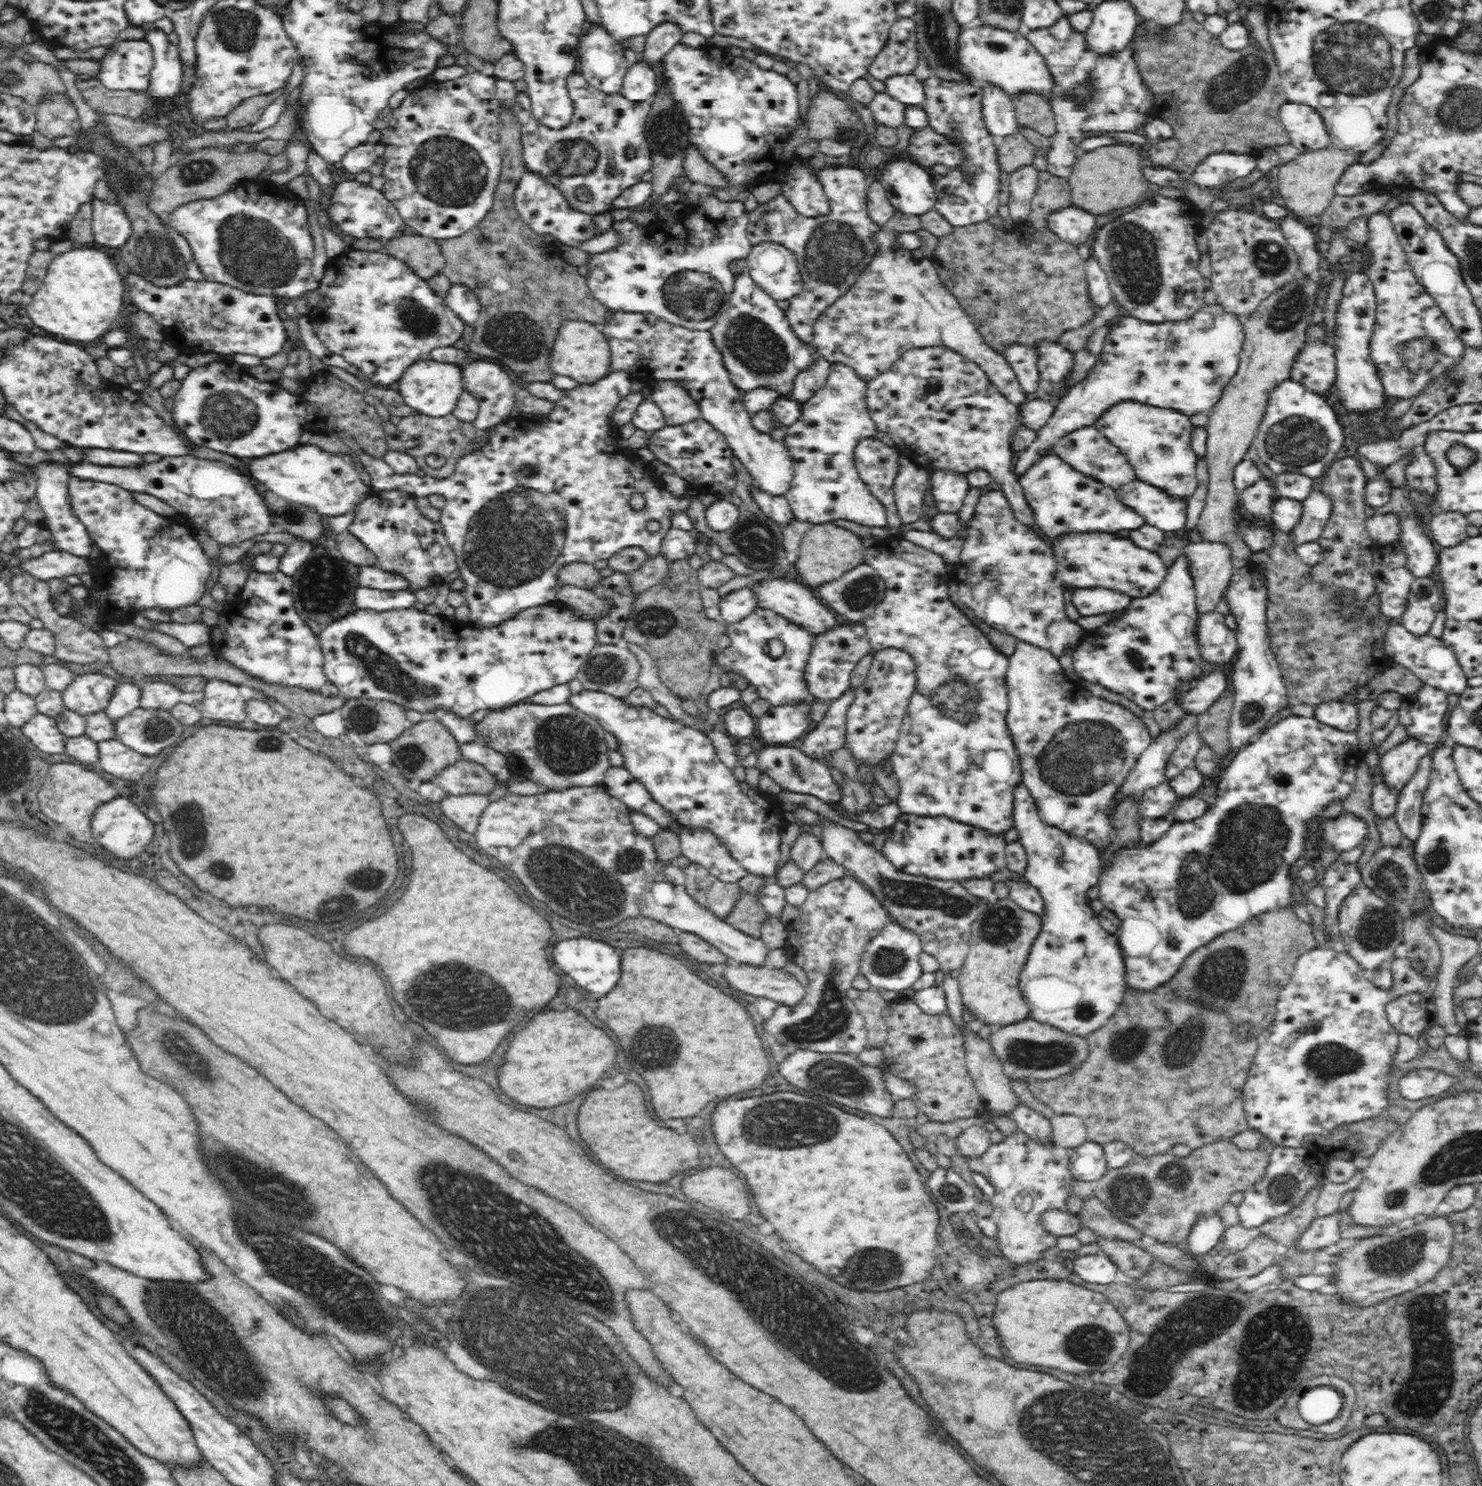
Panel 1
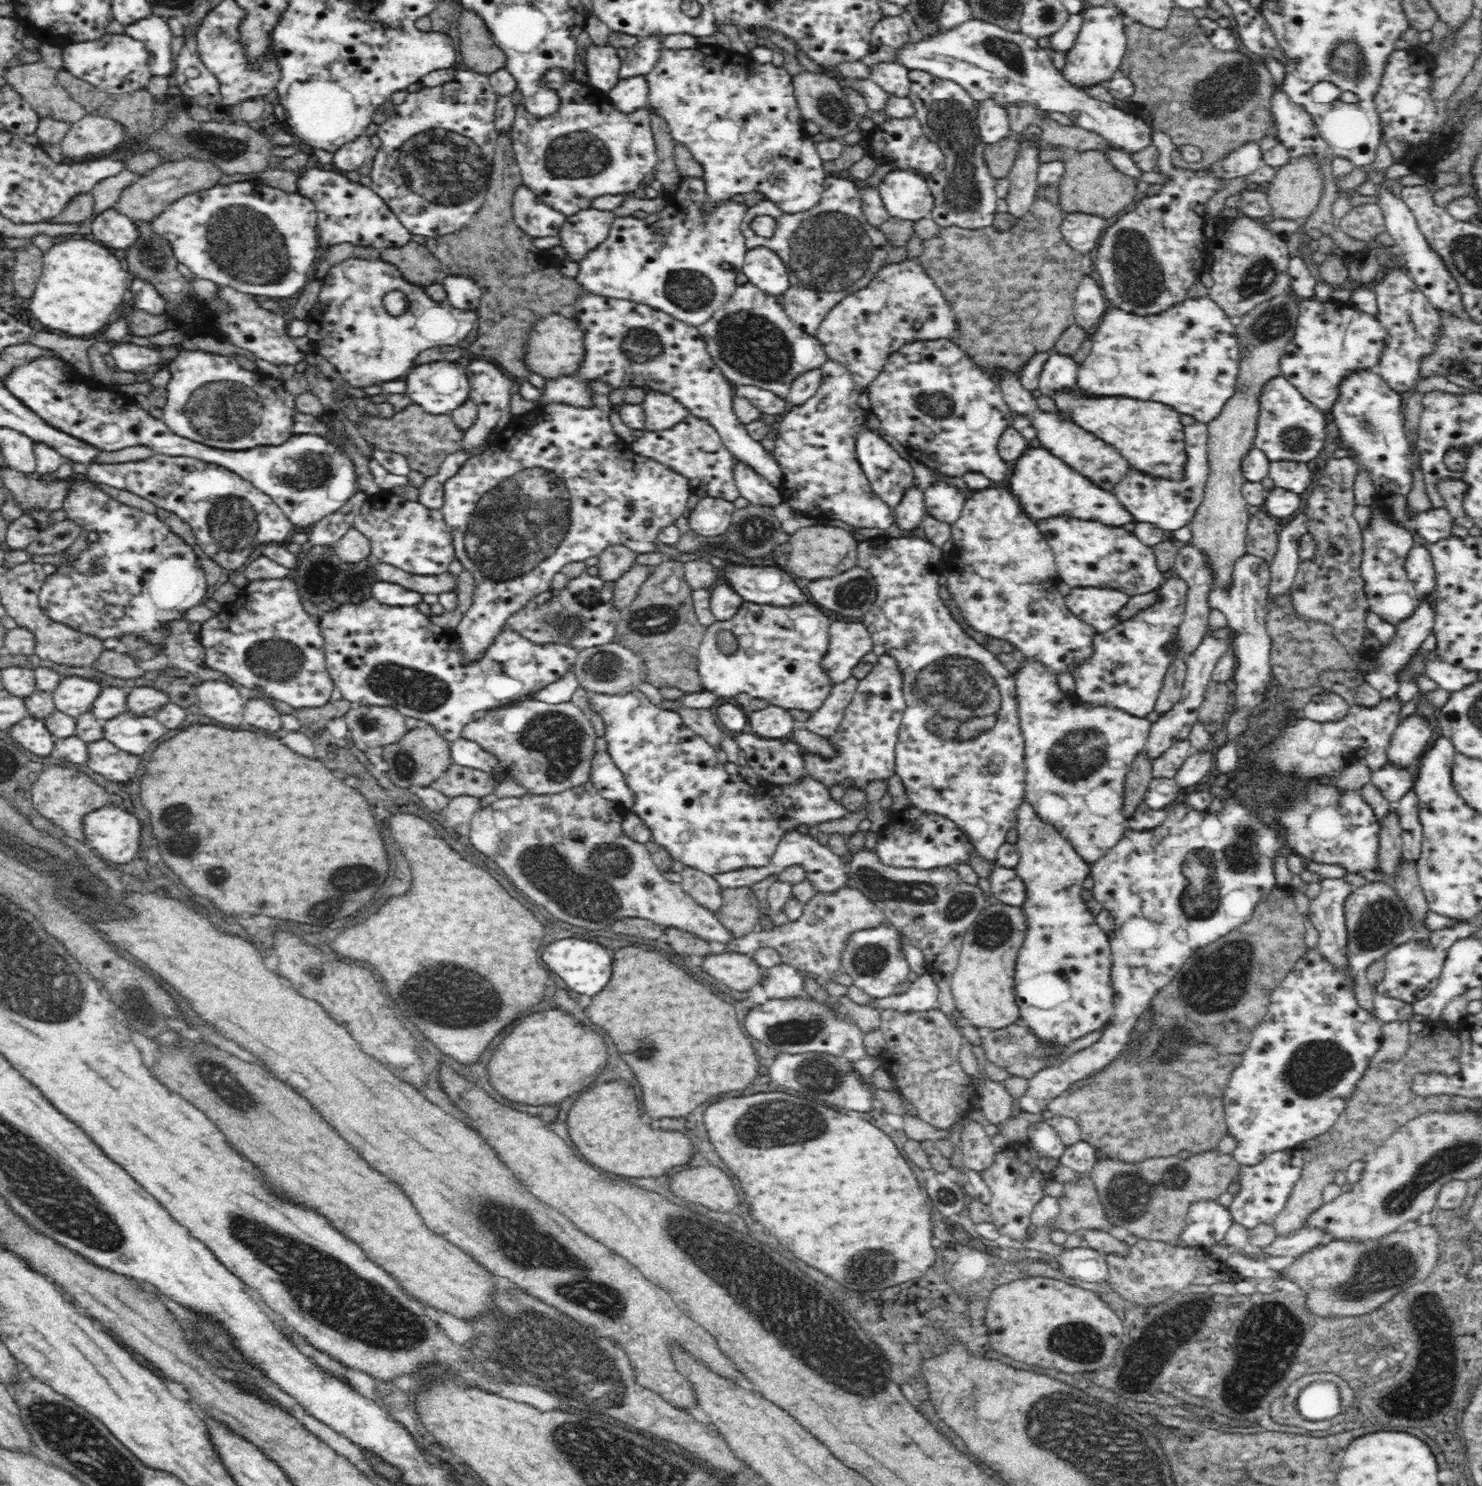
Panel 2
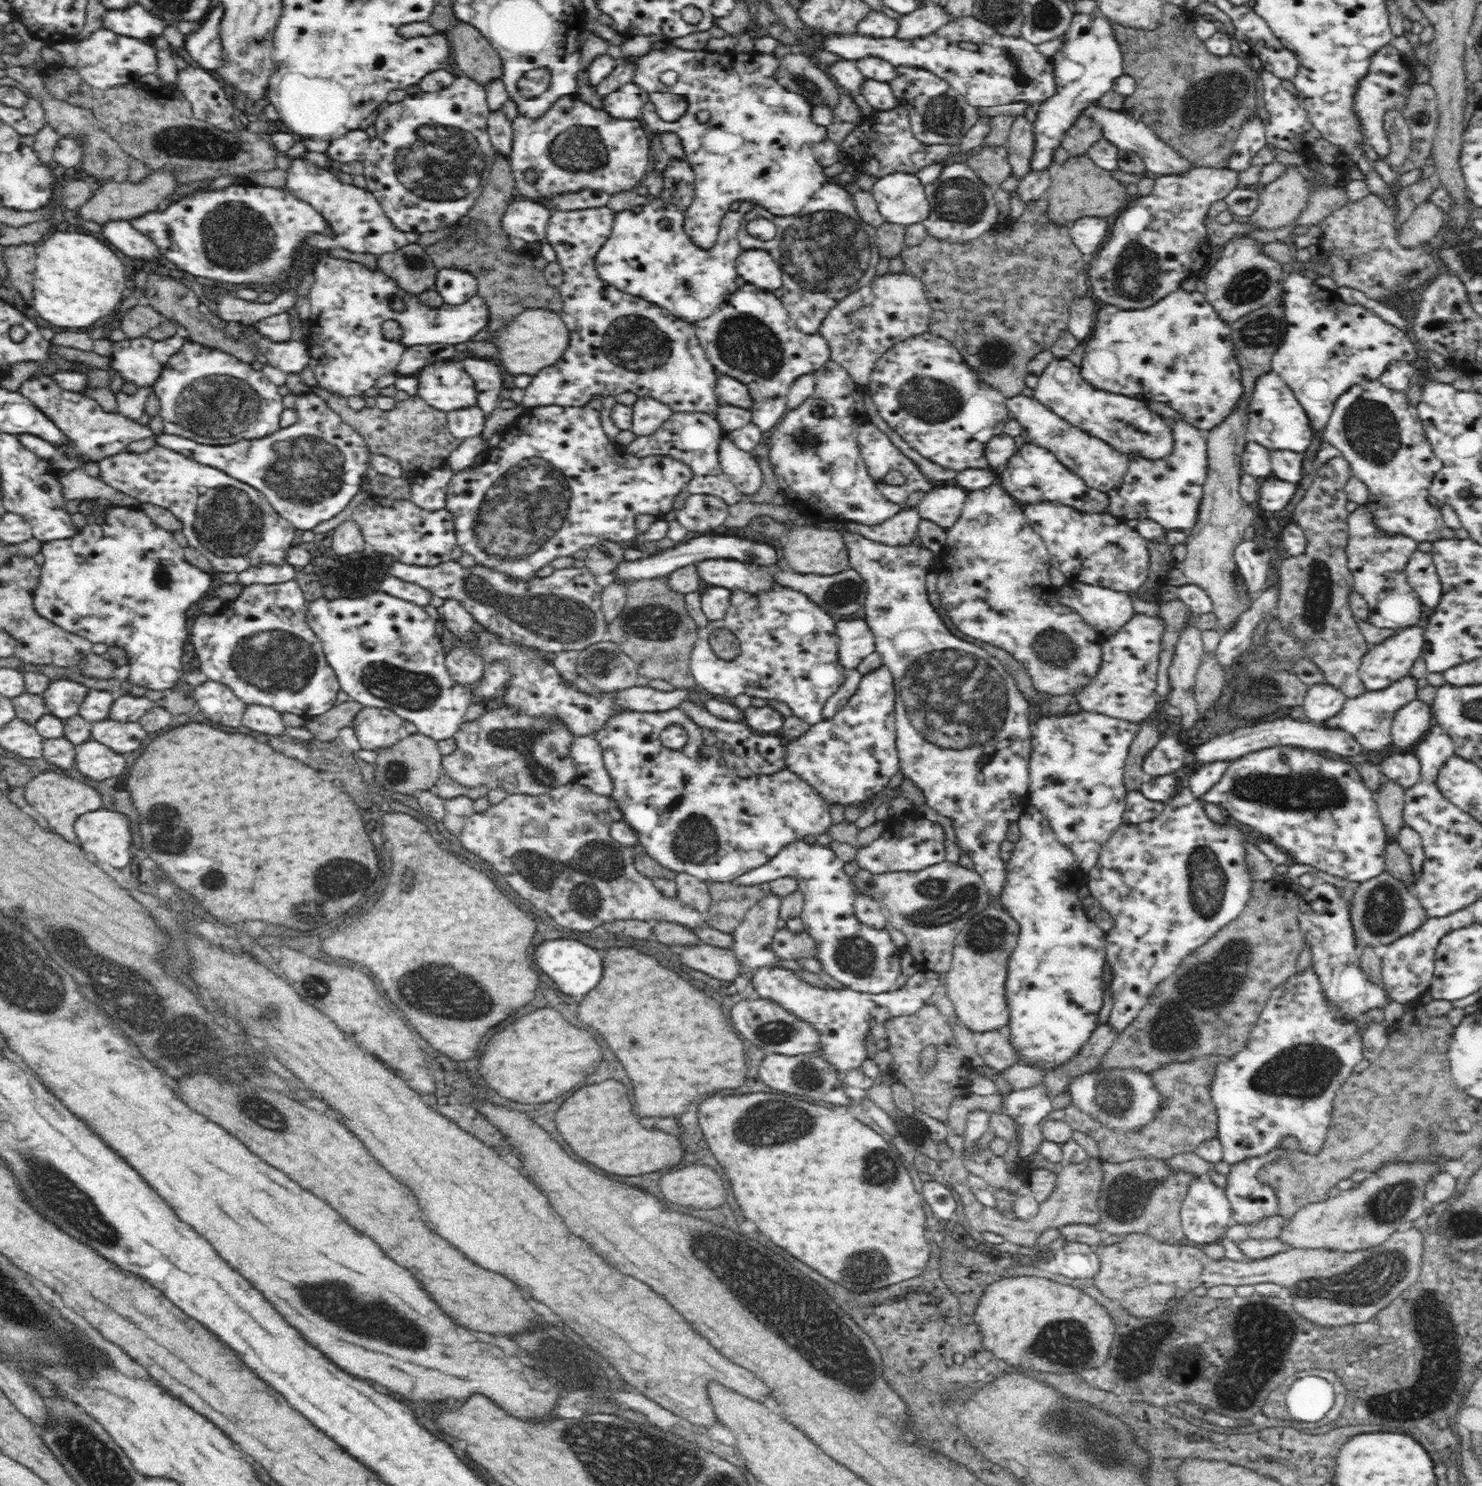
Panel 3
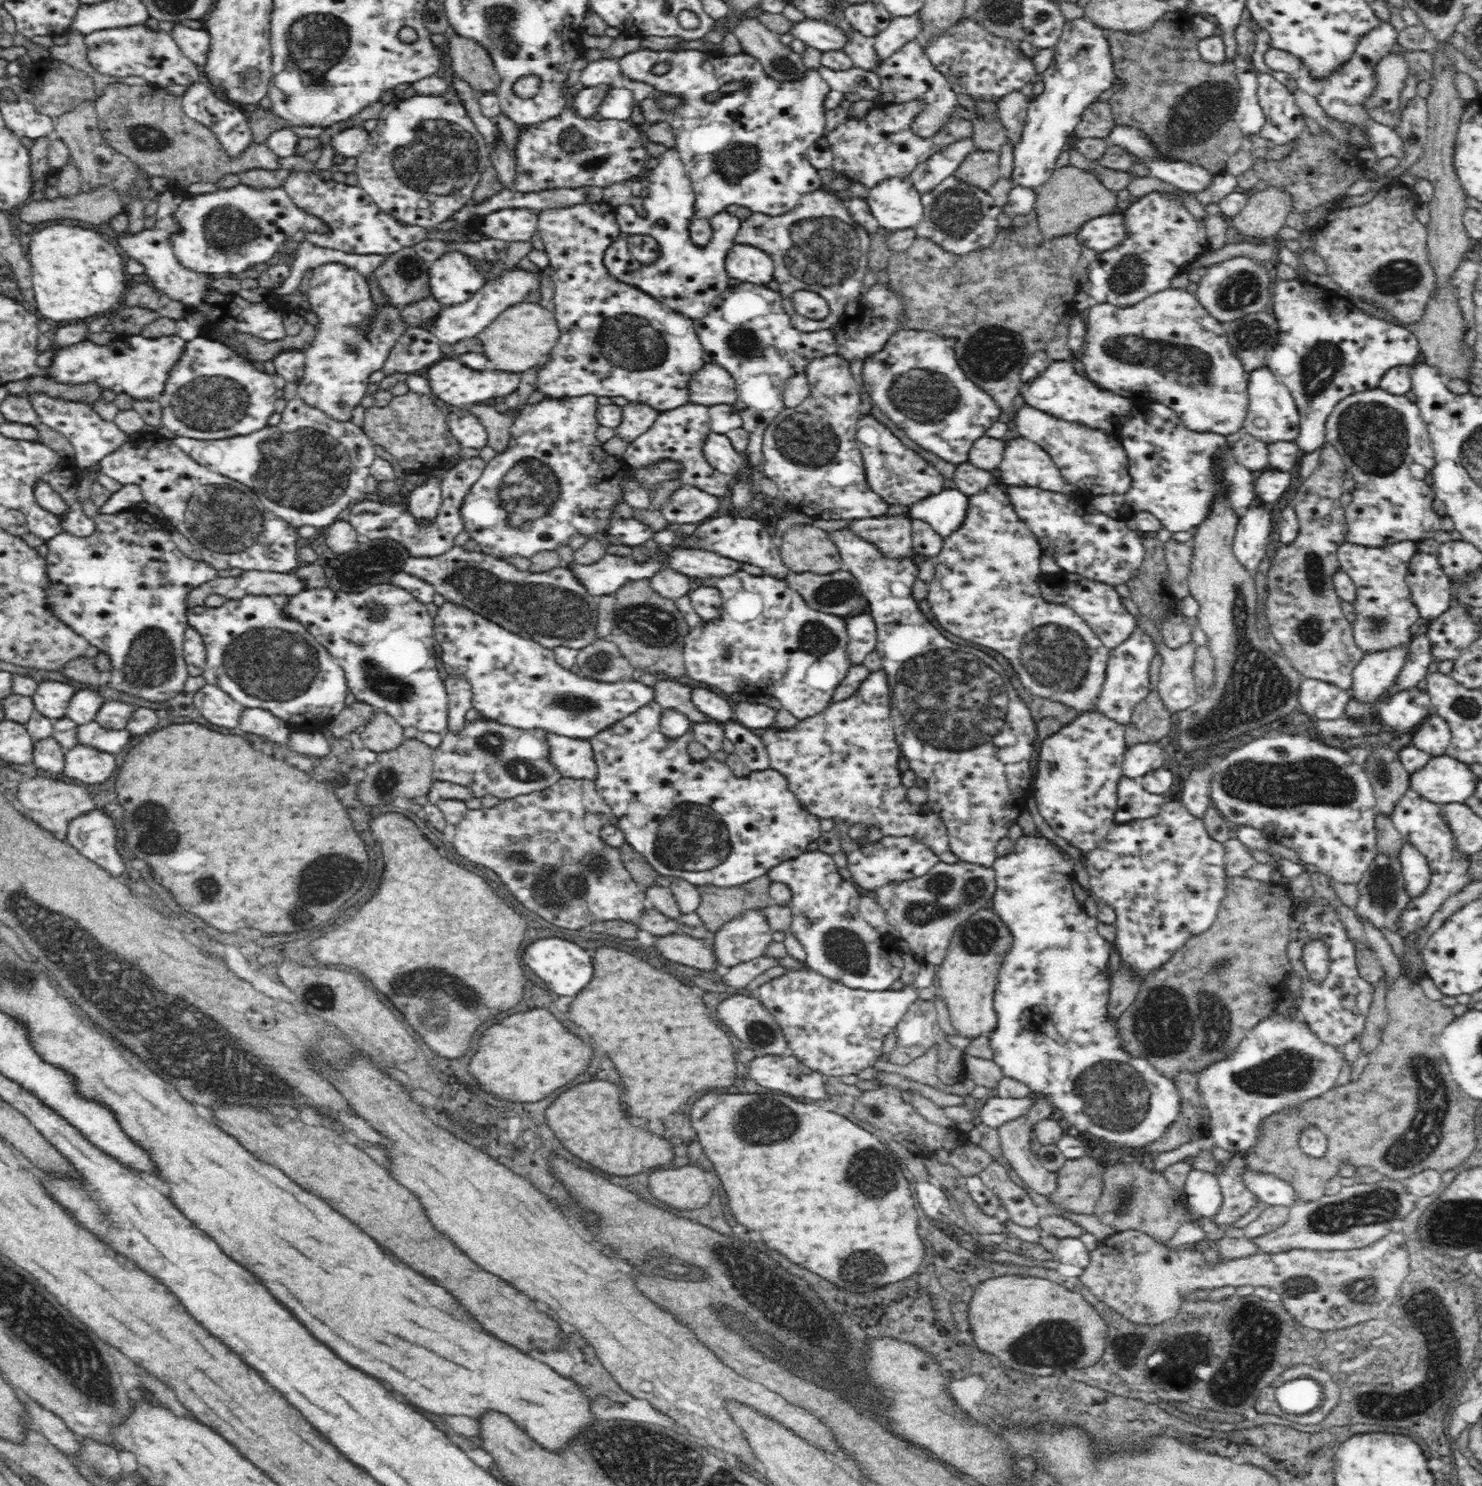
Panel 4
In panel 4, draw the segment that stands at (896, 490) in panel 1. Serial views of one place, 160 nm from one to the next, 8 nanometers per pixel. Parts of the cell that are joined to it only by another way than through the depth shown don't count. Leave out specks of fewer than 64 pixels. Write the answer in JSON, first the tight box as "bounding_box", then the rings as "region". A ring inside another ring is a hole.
{"bounding_box":[847,514,912,557],"region":[[[910,514],[856,519],[847,529],[862,537],[890,557],[912,556],[912,520]]]}

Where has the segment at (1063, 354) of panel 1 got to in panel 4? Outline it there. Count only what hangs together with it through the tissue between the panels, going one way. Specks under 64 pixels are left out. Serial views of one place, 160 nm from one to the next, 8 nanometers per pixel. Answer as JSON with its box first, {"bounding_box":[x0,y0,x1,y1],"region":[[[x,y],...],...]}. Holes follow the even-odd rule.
{"bounding_box":[1019,360,1135,436],"region":[[[1072,360],[1053,361],[1038,378],[1030,383],[1023,383],[1019,388],[1019,394],[1026,404],[1041,412],[1115,436],[1122,432],[1124,422],[1135,415],[1134,404],[1128,398],[1106,389],[1102,390],[1094,381],[1080,376],[1074,369]]]}

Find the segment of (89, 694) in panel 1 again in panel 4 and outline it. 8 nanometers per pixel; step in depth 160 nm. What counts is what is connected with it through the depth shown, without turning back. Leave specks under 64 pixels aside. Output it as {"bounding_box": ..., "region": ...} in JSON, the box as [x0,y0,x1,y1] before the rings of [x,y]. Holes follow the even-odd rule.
{"bounding_box":[33,681,76,719],"region":[[[42,681],[38,685],[36,694],[33,694],[35,710],[53,719],[66,717],[68,704],[74,698],[76,688],[64,682]]]}

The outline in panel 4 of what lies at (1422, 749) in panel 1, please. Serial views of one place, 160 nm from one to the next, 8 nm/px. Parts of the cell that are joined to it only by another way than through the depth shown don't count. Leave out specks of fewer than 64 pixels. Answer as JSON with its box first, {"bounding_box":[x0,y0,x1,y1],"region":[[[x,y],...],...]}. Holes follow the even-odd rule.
{"bounding_box":[1378,687,1432,734],"region":[[[1417,687],[1390,696],[1380,706],[1378,716],[1386,727],[1398,734],[1410,734],[1424,724],[1424,720],[1432,715],[1432,710],[1429,694]]]}

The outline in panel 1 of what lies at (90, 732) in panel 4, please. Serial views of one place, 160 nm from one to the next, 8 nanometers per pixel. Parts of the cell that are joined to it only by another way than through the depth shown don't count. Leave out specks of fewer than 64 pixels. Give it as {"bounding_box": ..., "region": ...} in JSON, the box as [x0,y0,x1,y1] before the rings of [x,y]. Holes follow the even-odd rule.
{"bounding_box":[114,706,190,757],"region":[[[142,706],[115,721],[114,728],[116,739],[150,757],[190,736],[188,726],[184,726],[172,710]]]}

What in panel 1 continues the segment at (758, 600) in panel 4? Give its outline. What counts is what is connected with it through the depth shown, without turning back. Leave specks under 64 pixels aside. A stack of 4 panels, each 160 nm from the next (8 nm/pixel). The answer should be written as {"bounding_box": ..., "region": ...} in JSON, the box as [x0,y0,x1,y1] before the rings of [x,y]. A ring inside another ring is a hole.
{"bounding_box":[713,606,816,706],"region":[[[762,606],[756,608],[748,618],[725,624],[725,632],[731,638],[731,645],[713,656],[716,664],[720,664],[723,669],[723,676],[730,670],[738,677],[746,678],[749,684],[756,688],[758,696],[768,700],[771,706],[793,704],[794,701],[810,701],[810,703],[816,701],[803,680],[803,668],[809,659],[814,638],[812,634],[786,620],[776,611]],[[773,638],[781,640],[785,646],[784,654],[780,657],[770,657],[764,651],[764,646]]]}

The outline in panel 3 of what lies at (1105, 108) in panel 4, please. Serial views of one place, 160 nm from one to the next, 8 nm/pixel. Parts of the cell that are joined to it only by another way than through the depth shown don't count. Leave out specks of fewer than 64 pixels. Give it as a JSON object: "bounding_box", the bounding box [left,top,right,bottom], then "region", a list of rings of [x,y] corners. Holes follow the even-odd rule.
{"bounding_box":[1060,115,1102,157],"region":[[[1080,115],[1072,126],[1063,132],[1060,146],[1066,148],[1070,157],[1075,157],[1086,154],[1102,138],[1102,131],[1097,124]]]}

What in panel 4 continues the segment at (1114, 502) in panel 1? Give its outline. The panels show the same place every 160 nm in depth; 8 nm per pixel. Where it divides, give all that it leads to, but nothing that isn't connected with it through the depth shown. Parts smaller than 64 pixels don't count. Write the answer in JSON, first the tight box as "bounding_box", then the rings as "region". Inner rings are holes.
{"bounding_box":[999,437,1085,500],"region":[[[1018,437],[1006,442],[1004,460],[999,466],[999,484],[1007,490],[1015,488],[1040,488],[1048,492],[1057,492],[1067,496],[1070,500],[1076,500],[1085,492],[1082,487],[1066,480],[1060,467],[1056,466],[1054,459],[1039,445],[1026,438]]]}

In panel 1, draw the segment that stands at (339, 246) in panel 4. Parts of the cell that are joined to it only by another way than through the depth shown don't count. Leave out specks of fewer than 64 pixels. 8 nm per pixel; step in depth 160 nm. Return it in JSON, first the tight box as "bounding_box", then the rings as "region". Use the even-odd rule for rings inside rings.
{"bounding_box":[326,180,405,244],"region":[[[355,180],[338,182],[332,188],[329,202],[326,212],[328,212],[330,224],[339,228],[346,236],[359,239],[378,238],[382,239],[382,244],[386,244],[388,240],[402,233],[405,228],[405,222],[398,209],[394,207],[394,203],[388,200],[382,190],[376,190],[369,184]]]}

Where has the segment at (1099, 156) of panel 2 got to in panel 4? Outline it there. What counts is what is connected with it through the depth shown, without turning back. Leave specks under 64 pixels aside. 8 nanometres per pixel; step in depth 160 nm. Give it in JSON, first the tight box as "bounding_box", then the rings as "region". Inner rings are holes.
{"bounding_box":[1036,165,1118,239],"region":[[[1072,165],[1057,168],[1045,183],[1042,183],[1036,194],[1036,212],[1040,232],[1051,239],[1055,236],[1074,234],[1088,220],[1098,216],[1113,214],[1118,204],[1116,192],[1106,188],[1099,177]]]}

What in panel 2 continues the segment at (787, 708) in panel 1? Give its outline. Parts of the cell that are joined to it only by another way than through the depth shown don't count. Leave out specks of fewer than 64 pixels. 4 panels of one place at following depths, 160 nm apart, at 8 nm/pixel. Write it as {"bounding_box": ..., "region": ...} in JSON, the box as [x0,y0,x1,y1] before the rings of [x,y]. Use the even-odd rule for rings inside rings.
{"bounding_box":[747,705,799,739],"region":[[[774,705],[758,711],[748,711],[747,717],[754,734],[765,739],[791,738],[799,725],[787,709]]]}

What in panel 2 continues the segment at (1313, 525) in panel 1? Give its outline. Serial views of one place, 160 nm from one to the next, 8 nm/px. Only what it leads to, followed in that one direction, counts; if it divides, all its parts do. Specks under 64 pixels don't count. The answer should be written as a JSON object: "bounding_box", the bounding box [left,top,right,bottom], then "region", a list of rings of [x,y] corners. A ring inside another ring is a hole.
{"bounding_box":[1268,509,1311,602],"region":[[[1305,509],[1302,513],[1296,514],[1296,518],[1280,530],[1278,552],[1276,552],[1274,563],[1269,566],[1271,582],[1268,588],[1268,602],[1272,596],[1285,593],[1294,584],[1297,570],[1302,562],[1297,553],[1300,540],[1309,534],[1310,527],[1311,517]]]}

